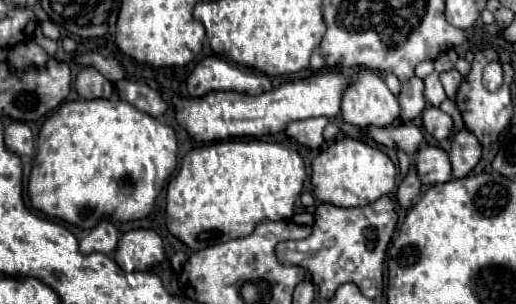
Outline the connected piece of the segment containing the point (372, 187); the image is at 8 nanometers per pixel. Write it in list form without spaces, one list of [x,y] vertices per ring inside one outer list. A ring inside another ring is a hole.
[[[346,137],[330,143],[312,161],[312,193],[324,203],[338,207],[370,205],[382,195],[388,195],[396,185],[396,167],[386,153],[364,141]]]

